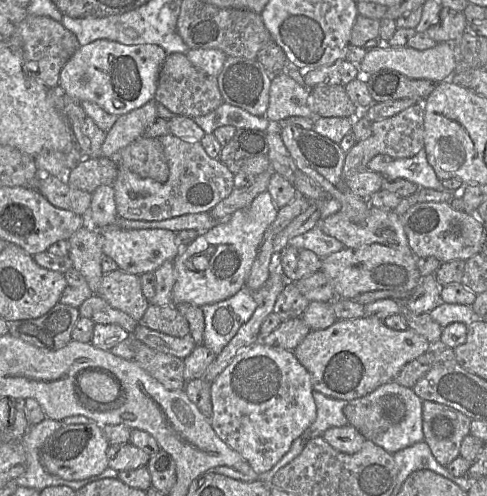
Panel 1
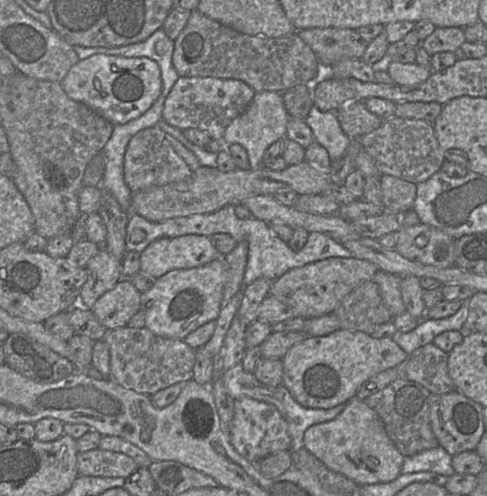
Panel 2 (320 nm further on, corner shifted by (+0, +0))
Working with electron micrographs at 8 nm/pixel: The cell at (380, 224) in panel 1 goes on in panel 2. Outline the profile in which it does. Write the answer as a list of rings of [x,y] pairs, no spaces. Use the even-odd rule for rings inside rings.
[[[339,329],[324,336],[306,336],[283,356],[283,385],[291,395],[304,407],[330,409],[347,403],[356,397],[360,387],[375,375],[397,367],[408,356],[392,337],[375,338],[371,334]]]

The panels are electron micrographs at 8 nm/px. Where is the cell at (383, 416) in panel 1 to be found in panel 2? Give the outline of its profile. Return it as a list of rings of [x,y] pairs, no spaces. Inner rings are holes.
[[[397,378],[384,389],[364,399],[375,410],[385,430],[399,452],[407,457],[439,446],[431,428],[430,421],[431,393],[421,384]]]

